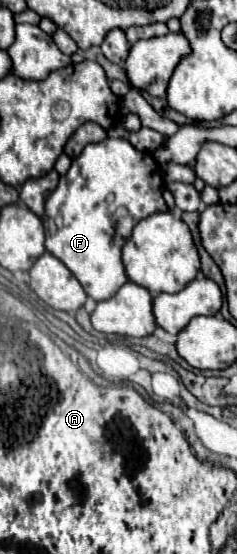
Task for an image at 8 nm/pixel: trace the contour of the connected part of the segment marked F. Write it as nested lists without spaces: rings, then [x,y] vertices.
[[[105,138],[97,144],[87,144],[83,152],[71,162],[67,174],[59,178],[57,188],[45,200],[45,212],[41,216],[45,228],[45,250],[59,258],[75,274],[87,296],[93,300],[107,300],[119,290],[119,286],[127,282],[121,262],[123,238],[131,234],[133,226],[141,218],[147,218],[159,210],[167,210],[161,192],[163,176],[151,154],[135,150],[123,138]]]

